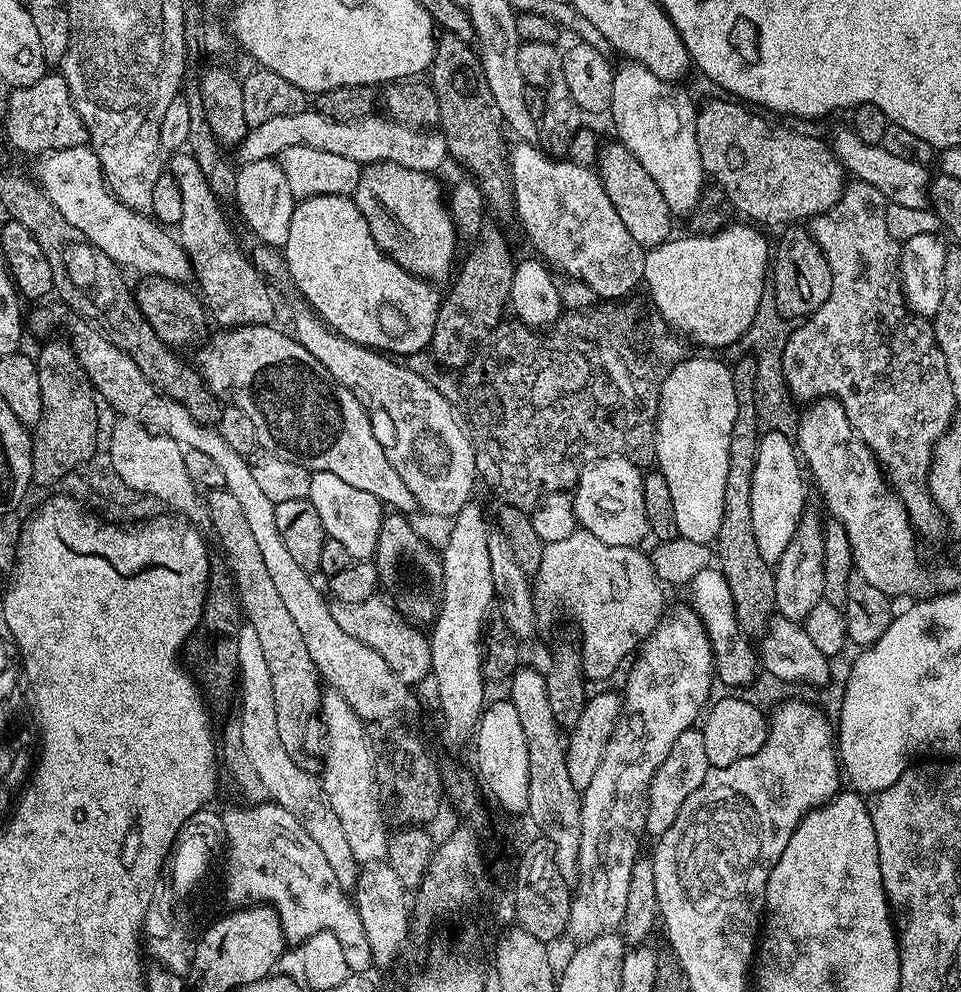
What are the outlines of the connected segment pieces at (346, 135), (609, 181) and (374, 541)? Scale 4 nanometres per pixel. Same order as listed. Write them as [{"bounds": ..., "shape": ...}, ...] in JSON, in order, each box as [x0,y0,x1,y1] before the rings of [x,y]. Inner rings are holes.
[{"bounds":[235,110,449,173],"shape":[[[305,110],[298,114],[286,114],[279,118],[270,118],[262,126],[248,129],[246,138],[235,145],[235,163],[237,165],[263,160],[276,160],[282,150],[290,146],[306,146],[310,150],[326,150],[330,154],[339,154],[341,158],[350,158],[350,162],[367,166],[369,164],[398,164],[410,170],[435,173],[444,163],[449,163],[448,143],[440,130],[421,130],[416,126],[401,124],[387,115],[373,114],[363,116],[354,122],[334,122],[326,114],[315,110]]]},{"bounds":[598,142,674,248],"shape":[[[613,142],[599,149],[598,171],[602,186],[610,194],[610,202],[614,202],[614,210],[618,210],[618,218],[622,218],[622,226],[634,234],[634,242],[638,242],[641,248],[656,248],[673,235],[674,213],[670,206],[666,206],[666,198],[662,198],[658,182],[646,174],[642,162],[638,162],[638,158],[634,158],[634,154],[626,150],[624,144]]]},{"bounds":[308,472,386,562],"shape":[[[313,472],[308,501],[314,506],[314,510],[318,510],[318,518],[322,518],[325,533],[331,539],[342,542],[342,546],[350,550],[353,561],[368,562],[375,557],[386,508],[378,498],[374,498],[374,494],[366,494],[366,490],[354,490],[354,486],[346,486],[346,482],[338,478],[338,474]]]}]

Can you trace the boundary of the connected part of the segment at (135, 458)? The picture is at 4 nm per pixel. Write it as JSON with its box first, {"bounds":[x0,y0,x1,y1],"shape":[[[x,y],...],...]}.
{"bounds":[112,419,210,525],"shape":[[[117,419],[115,439],[112,442],[112,456],[115,457],[116,468],[120,475],[132,487],[151,489],[158,496],[175,504],[200,525],[210,525],[210,514],[207,503],[196,493],[197,485],[184,473],[184,453],[182,445],[174,442],[174,438],[166,438],[158,434],[150,434],[150,430],[132,420]]]}

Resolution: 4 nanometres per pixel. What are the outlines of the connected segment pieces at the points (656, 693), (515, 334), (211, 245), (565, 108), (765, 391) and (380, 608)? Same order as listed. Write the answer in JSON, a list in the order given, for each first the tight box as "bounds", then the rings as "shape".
[{"bounds":[567,606,714,942],"shape":[[[691,606],[683,607],[669,607],[656,629],[635,653],[631,661],[632,669],[628,672],[628,681],[624,684],[624,692],[622,691],[620,720],[616,723],[612,740],[606,746],[602,762],[590,781],[590,786],[582,790],[582,834],[567,931],[567,935],[573,936],[576,942],[587,942],[599,936],[607,936],[615,933],[623,925],[626,893],[630,891],[630,870],[634,870],[634,862],[642,852],[640,839],[645,839],[648,831],[648,791],[652,779],[658,766],[666,762],[670,750],[674,750],[674,742],[678,742],[684,731],[701,719],[709,703],[708,695],[712,692],[712,682],[714,684],[710,638],[707,636],[702,618]]]},{"bounds":[406,302,685,510],"shape":[[[600,302],[584,311],[561,315],[543,335],[512,318],[492,332],[484,364],[463,369],[457,380],[427,351],[407,357],[406,367],[426,378],[460,413],[476,451],[477,473],[496,487],[507,505],[532,510],[551,492],[575,485],[580,468],[572,468],[572,460],[591,462],[605,453],[615,453],[641,466],[655,461],[660,387],[685,352],[681,337],[659,315],[651,315],[636,316],[624,302]]]},{"bounds":[170,150,276,329],"shape":[[[181,150],[171,157],[170,175],[178,182],[178,191],[182,194],[182,222],[178,225],[178,239],[192,263],[195,287],[202,297],[211,319],[220,323],[221,329],[241,328],[244,324],[272,324],[276,316],[276,304],[272,301],[269,281],[260,275],[260,271],[252,265],[249,253],[240,249],[232,228],[228,225],[228,216],[224,213],[221,197],[212,183],[202,174],[202,166],[198,166],[196,157],[187,150]]]},{"bounds":[518,41,582,154],"shape":[[[523,41],[518,50],[519,69],[527,87],[536,88],[544,95],[544,112],[538,121],[543,143],[552,154],[567,153],[568,143],[582,126],[580,107],[578,102],[574,102],[574,94],[570,94],[570,86],[566,83],[564,52],[558,48],[555,43]]]},{"bounds":[745,274,808,437],"shape":[[[770,274],[764,282],[762,302],[759,303],[755,322],[745,336],[745,341],[752,346],[752,356],[756,362],[755,408],[763,433],[778,432],[791,437],[796,435],[799,419],[796,410],[792,408],[794,401],[785,382],[784,352],[791,335],[807,324],[808,317],[806,312],[784,311],[777,292],[777,278]]]},{"bounds":[331,594,432,686],"shape":[[[377,594],[362,602],[332,600],[331,605],[334,622],[338,622],[338,626],[350,634],[350,638],[358,638],[358,642],[366,642],[366,646],[378,650],[378,654],[386,658],[390,670],[394,670],[402,682],[416,686],[419,680],[429,679],[432,670],[432,645],[429,637],[425,633],[423,636],[420,633],[423,631],[417,625],[405,620],[391,599]]]}]

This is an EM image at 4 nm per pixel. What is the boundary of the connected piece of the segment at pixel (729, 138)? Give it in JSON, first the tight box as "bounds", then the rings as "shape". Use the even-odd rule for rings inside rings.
{"bounds":[696,99,846,226],"shape":[[[720,99],[724,100],[712,100],[696,113],[698,154],[702,154],[705,177],[714,182],[715,187],[723,190],[733,209],[739,215],[740,212],[744,215],[741,217],[760,226],[792,226],[811,217],[821,216],[826,210],[830,210],[830,206],[834,206],[834,202],[838,202],[838,198],[842,198],[846,187],[846,173],[840,165],[840,159],[834,155],[825,141],[823,144],[816,136],[803,136],[800,132],[779,128],[778,125],[755,116],[760,114],[749,110],[735,99]]]}

